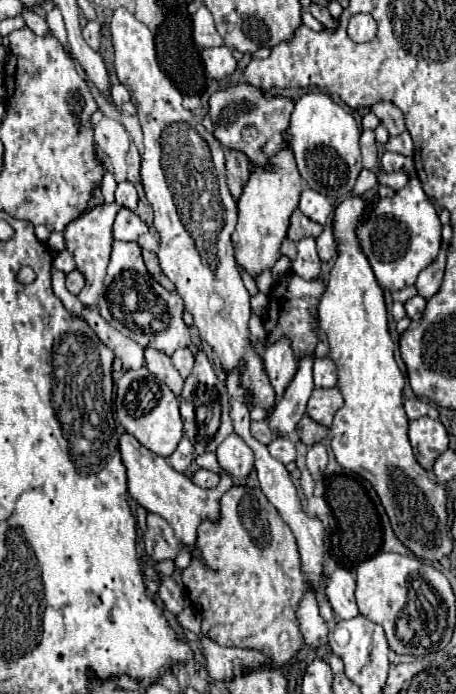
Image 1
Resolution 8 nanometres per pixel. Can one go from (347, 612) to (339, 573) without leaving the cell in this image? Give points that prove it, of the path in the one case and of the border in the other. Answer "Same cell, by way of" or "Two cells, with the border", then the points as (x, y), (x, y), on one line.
Same cell, by way of (342, 599)

